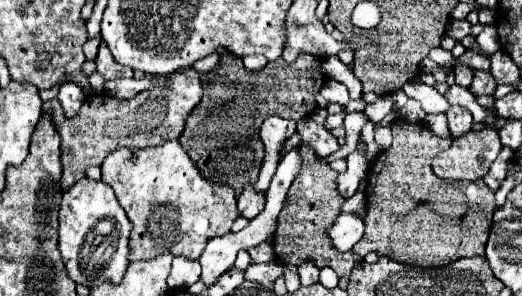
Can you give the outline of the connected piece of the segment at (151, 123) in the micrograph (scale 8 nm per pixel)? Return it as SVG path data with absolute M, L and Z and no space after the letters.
M194 69L168 75L170 89L152 87L132 99L114 99L106 93L86 97L80 113L66 119L58 99L44 103L44 111L52 111L54 125L62 137L62 187L68 189L74 181L84 177L86 167L102 165L104 157L122 147L154 147L168 139L178 139L184 131L184 121L196 107L202 95L200 75Z

